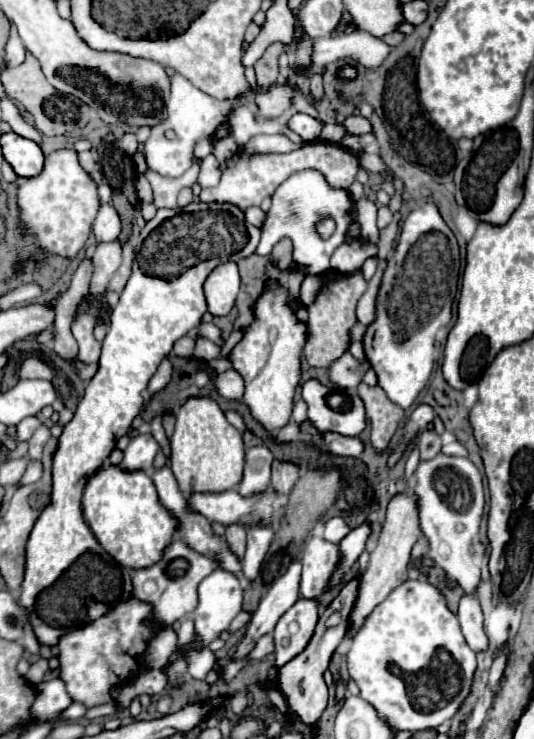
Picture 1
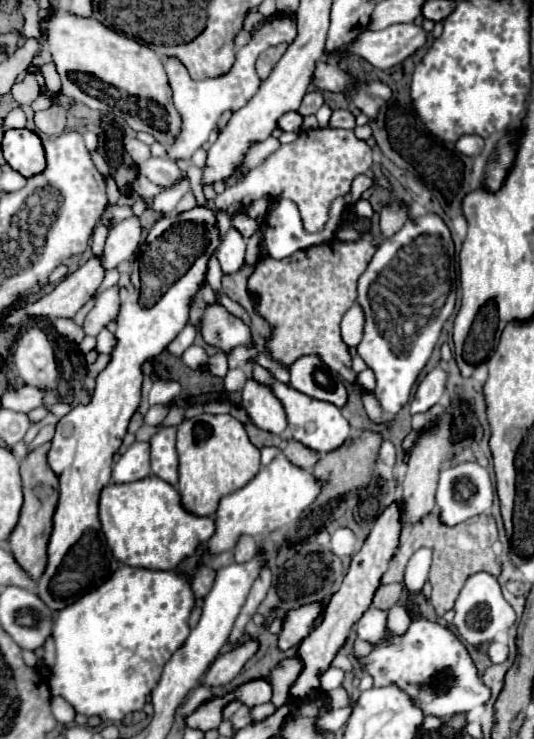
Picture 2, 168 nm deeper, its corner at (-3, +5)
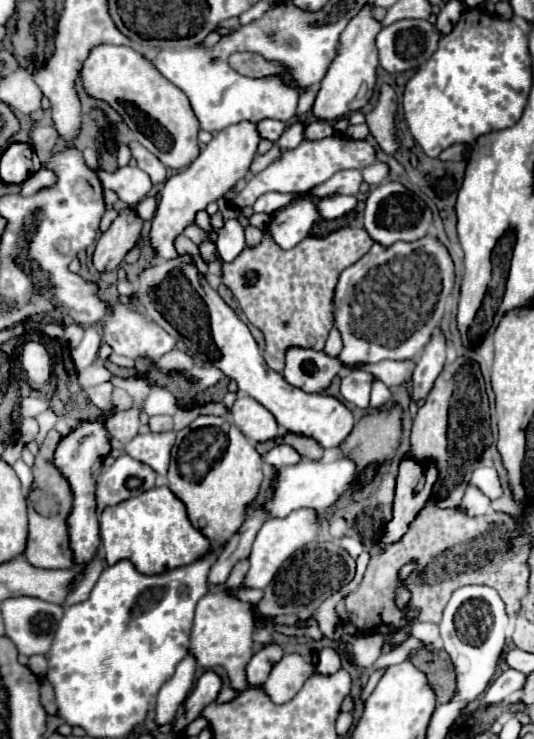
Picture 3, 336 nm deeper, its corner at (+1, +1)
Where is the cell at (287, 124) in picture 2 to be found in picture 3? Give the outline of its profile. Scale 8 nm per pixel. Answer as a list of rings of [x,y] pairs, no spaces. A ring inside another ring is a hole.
[[[264,119],[256,127],[258,127],[258,135],[262,139],[270,139],[270,141],[278,141],[282,131],[286,129],[286,125],[282,121],[274,121],[274,119]]]

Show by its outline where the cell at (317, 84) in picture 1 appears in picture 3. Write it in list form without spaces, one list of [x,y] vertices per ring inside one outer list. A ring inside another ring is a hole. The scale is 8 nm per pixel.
[[[294,121],[294,123],[280,135],[280,139],[276,141],[276,145],[278,145],[280,149],[294,149],[294,147],[298,147],[298,143],[302,143],[302,139],[304,139],[304,123]]]

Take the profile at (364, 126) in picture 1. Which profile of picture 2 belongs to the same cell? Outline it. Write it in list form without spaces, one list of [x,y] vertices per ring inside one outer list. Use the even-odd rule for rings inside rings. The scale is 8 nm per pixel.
[[[336,109],[330,119],[330,127],[340,127],[340,129],[354,129],[356,119],[348,109]]]

